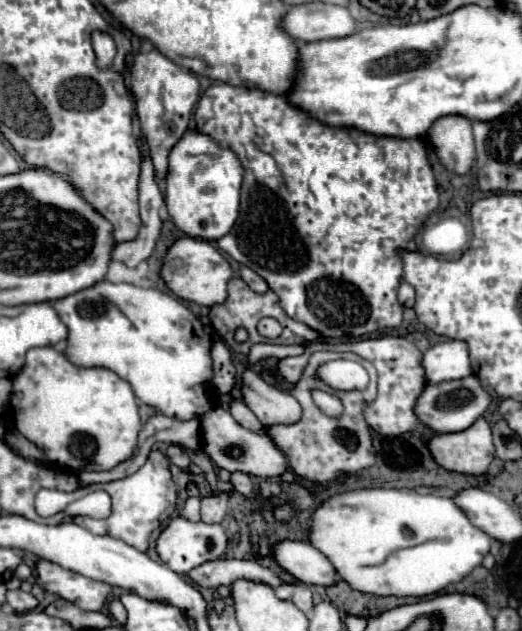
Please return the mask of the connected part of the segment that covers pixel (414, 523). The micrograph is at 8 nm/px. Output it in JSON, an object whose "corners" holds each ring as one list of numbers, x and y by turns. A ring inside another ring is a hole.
{"corners":[[361,488,329,498,313,514,309,540,327,558,335,558,333,566,349,586,379,596,437,594,481,566,491,546,491,538,475,528,451,498,417,494,407,488],[359,536,373,538,361,542]]}

